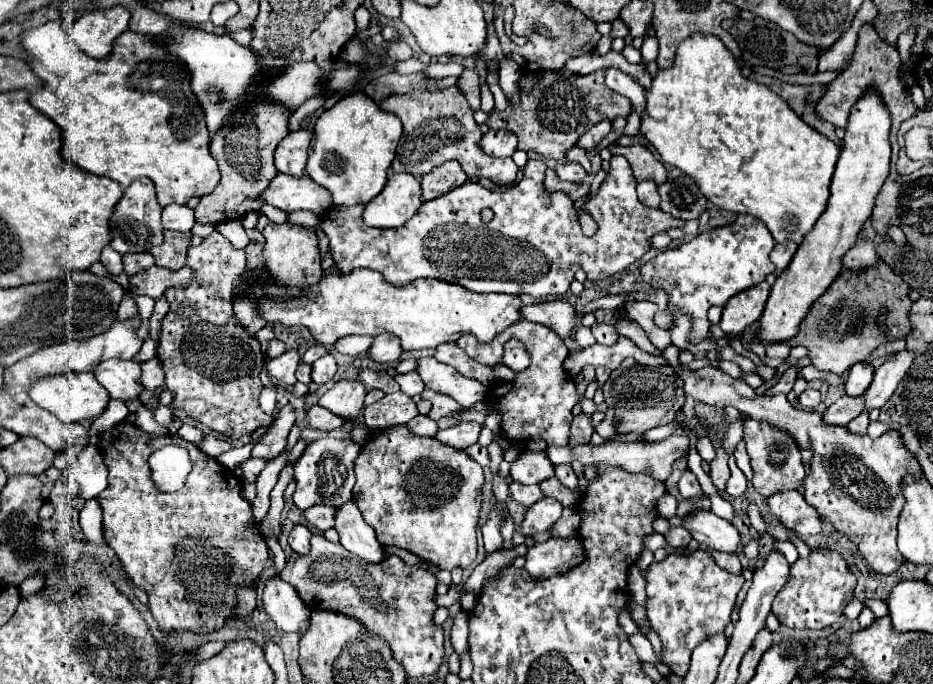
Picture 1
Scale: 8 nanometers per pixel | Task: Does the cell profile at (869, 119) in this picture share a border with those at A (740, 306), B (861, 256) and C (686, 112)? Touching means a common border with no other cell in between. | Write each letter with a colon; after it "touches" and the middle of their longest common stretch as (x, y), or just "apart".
A: touches (765, 305)
B: touches (846, 253)
C: touches (827, 198)

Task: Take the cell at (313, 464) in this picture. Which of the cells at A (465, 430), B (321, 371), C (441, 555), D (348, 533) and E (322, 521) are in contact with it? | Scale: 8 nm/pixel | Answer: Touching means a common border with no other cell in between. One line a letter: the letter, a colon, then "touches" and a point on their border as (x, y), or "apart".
A: apart
B: apart
C: touches (354, 471)
D: touches (344, 503)
E: touches (321, 504)

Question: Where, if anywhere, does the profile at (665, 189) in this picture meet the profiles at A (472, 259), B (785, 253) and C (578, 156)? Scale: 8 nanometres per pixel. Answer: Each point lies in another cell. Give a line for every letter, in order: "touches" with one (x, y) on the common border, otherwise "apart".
A: touches (671, 214)
B: apart
C: apart

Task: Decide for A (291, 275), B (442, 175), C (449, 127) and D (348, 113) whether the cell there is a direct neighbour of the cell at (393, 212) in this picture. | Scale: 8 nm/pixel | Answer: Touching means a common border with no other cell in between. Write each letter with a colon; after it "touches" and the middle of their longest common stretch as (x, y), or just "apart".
A: apart
B: touches (421, 189)
C: touches (405, 172)
D: touches (381, 190)

